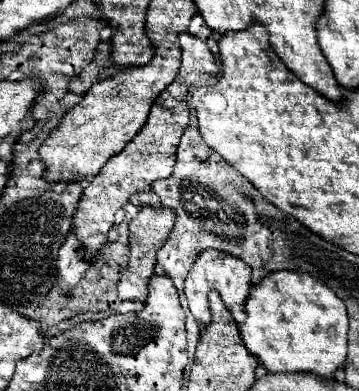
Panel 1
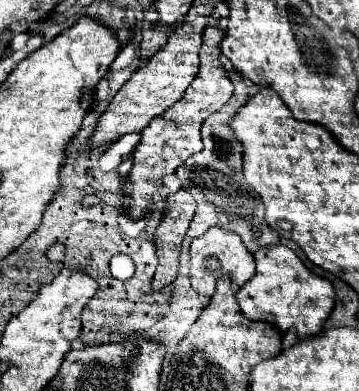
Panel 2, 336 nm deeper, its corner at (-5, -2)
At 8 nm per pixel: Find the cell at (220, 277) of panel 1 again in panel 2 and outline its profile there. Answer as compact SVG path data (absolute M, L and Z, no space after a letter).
M211 227L201 237L193 239L193 243L191 243L191 283L197 293L211 297L215 291L215 283L221 275L229 275L229 279L237 287L241 287L253 277L253 273L255 273L255 259L243 245L241 237L235 235L233 231L227 231L221 227Z

